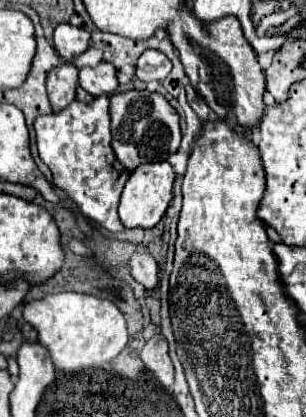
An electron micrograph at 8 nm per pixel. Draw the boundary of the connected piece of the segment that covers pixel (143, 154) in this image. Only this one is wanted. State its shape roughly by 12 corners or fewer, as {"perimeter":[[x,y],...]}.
{"perimeter":[[156,92],[110,98],[112,148],[134,170],[180,146],[180,118]]}

